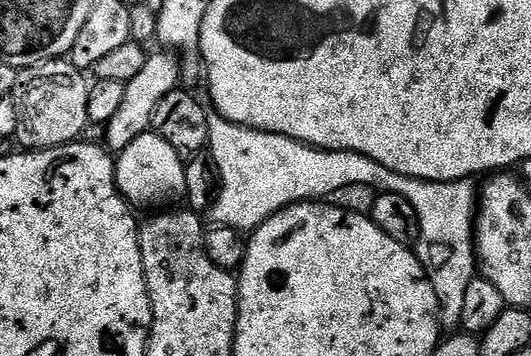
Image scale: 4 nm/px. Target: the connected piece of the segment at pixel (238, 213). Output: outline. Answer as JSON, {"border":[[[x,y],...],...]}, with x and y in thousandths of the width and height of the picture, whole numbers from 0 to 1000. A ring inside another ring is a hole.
{"border":[[[403,312],[392,317],[392,331],[394,404],[416,492],[416,531],[397,587],[401,629],[435,635],[469,657],[546,573],[571,562],[597,567],[644,522],[670,514],[718,539],[750,539],[782,579],[789,612],[782,705],[819,815],[832,924],[853,927],[866,913],[879,801],[902,764],[895,683],[902,551],[883,506],[776,506],[729,478],[729,466],[714,466],[714,455],[674,427],[616,427],[610,416],[588,416],[584,404],[565,404],[539,382],[439,348]]]}

